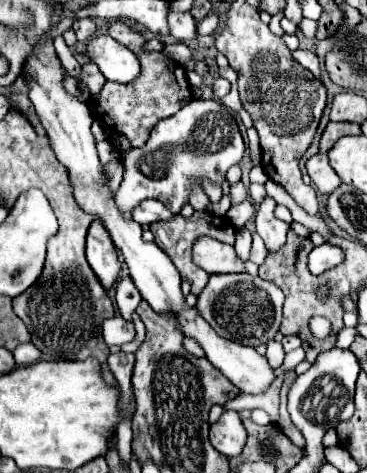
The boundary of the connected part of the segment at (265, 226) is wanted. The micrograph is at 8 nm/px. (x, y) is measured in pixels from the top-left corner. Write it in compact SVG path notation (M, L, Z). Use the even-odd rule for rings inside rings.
M266 197L256 211L256 231L264 239L268 251L278 251L278 247L284 245L286 231L290 229L288 223L276 219L274 209L276 209L276 201L272 197Z

